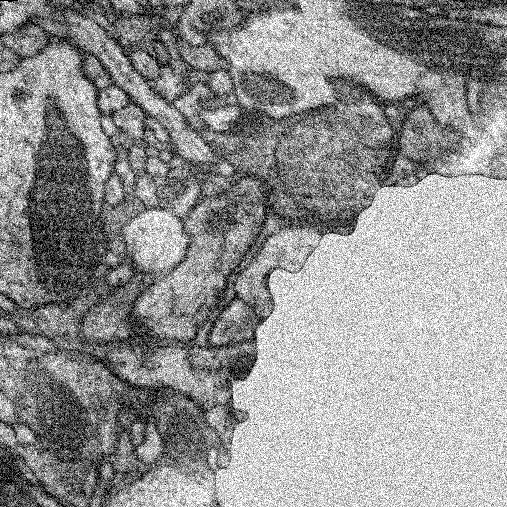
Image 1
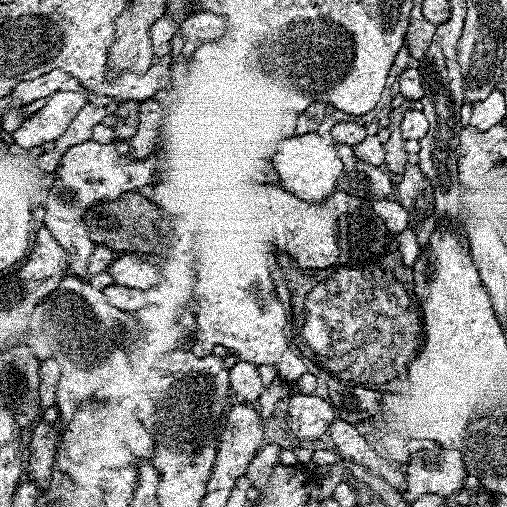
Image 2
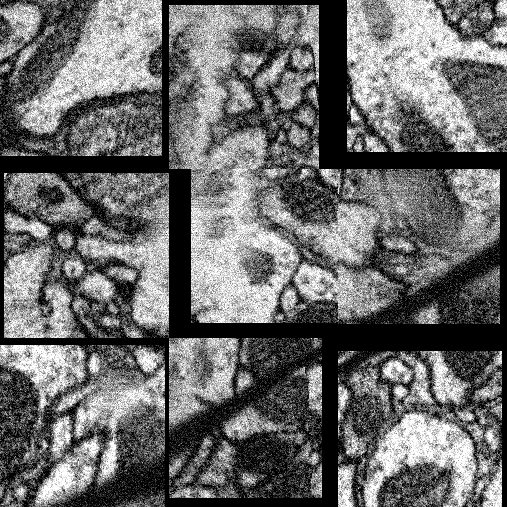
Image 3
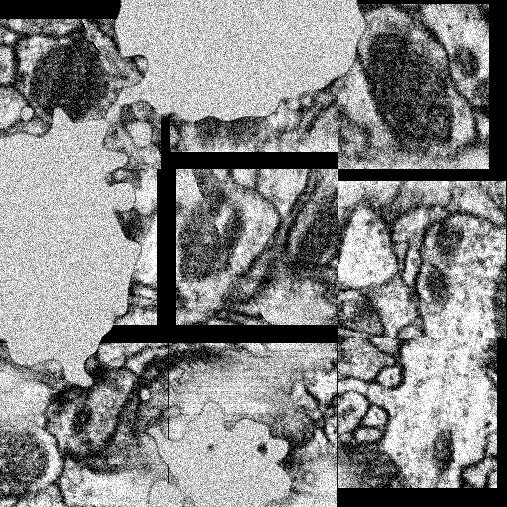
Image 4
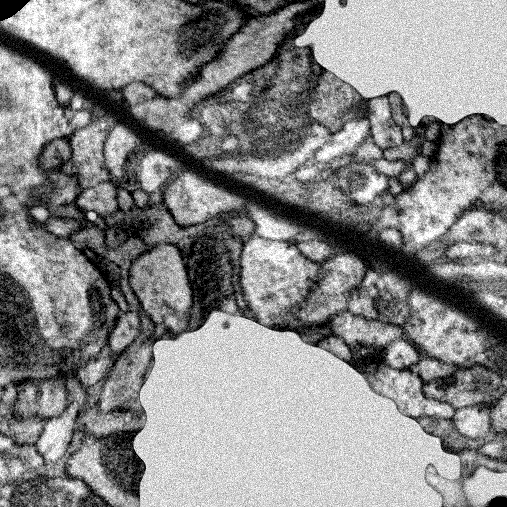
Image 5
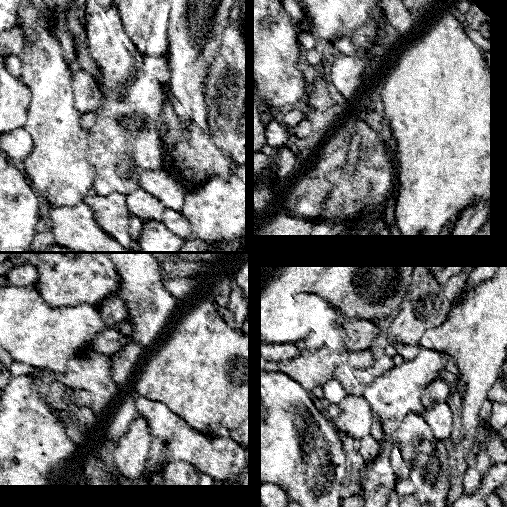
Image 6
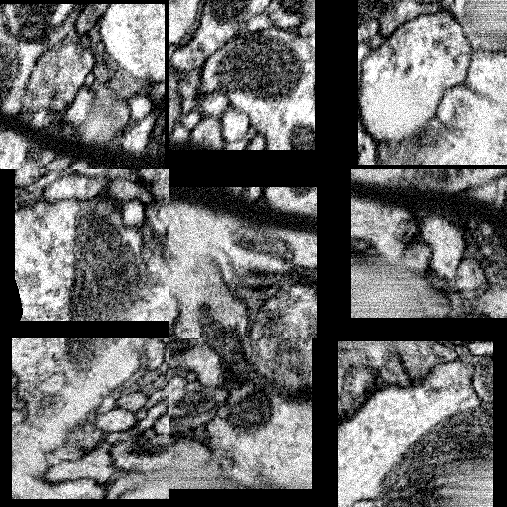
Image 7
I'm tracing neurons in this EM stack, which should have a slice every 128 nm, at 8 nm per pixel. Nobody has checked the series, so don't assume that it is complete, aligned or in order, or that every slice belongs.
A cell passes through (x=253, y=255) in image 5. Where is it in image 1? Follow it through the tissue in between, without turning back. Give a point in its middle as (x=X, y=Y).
(x=238, y=322)

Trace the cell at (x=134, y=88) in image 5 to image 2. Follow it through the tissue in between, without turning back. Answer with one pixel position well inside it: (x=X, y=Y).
(x=479, y=149)

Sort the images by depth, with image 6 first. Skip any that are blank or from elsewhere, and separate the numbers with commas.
6, 2, 7, 1, 3, 4, 5

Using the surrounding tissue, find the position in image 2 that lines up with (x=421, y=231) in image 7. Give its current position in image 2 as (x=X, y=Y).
(x=297, y=393)

